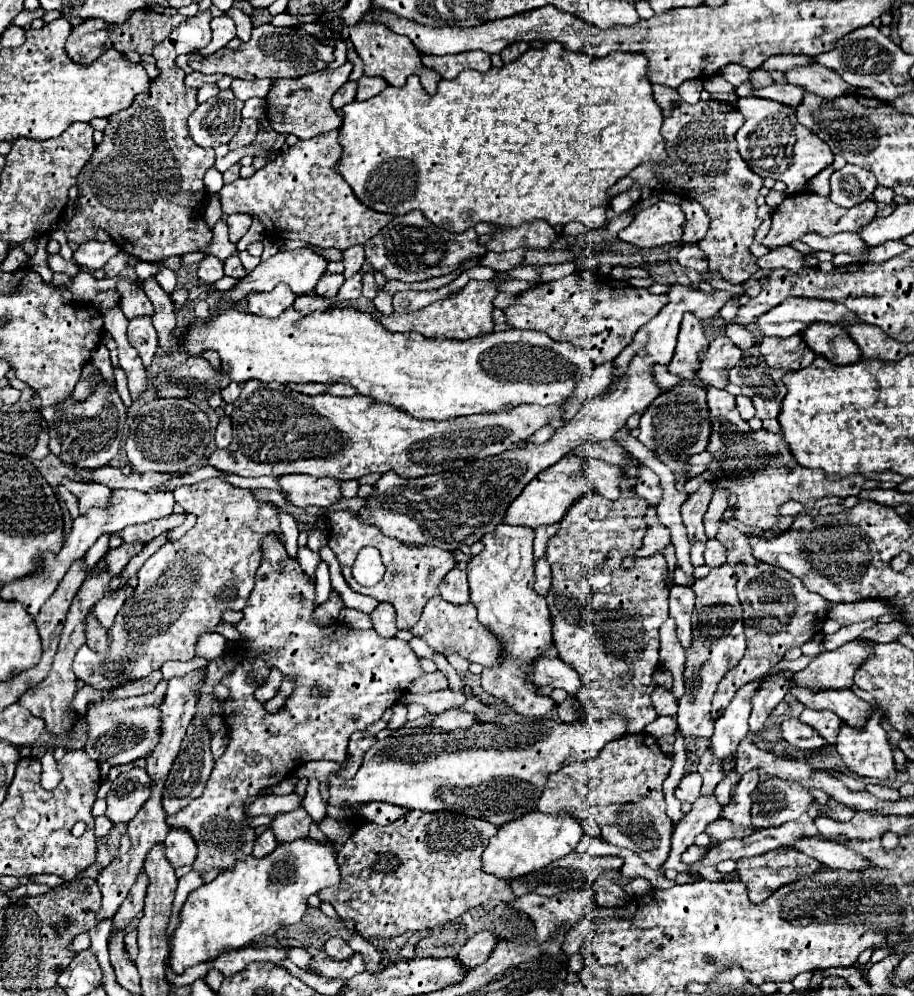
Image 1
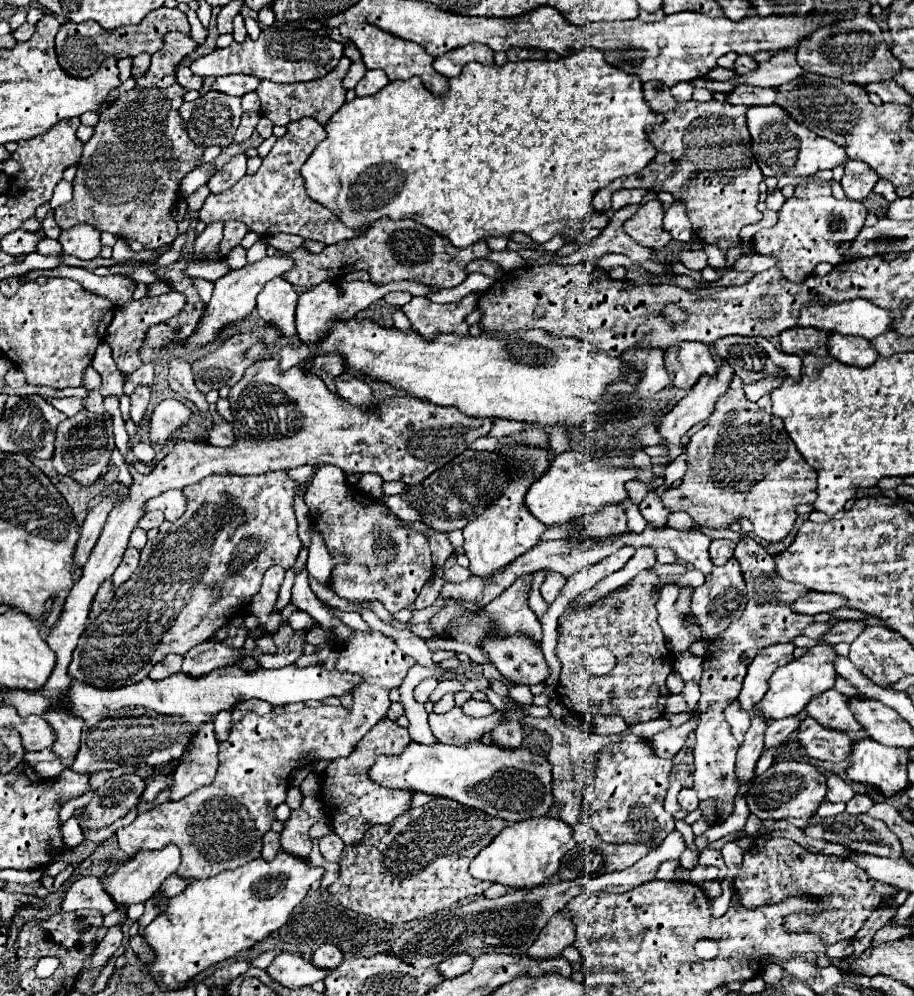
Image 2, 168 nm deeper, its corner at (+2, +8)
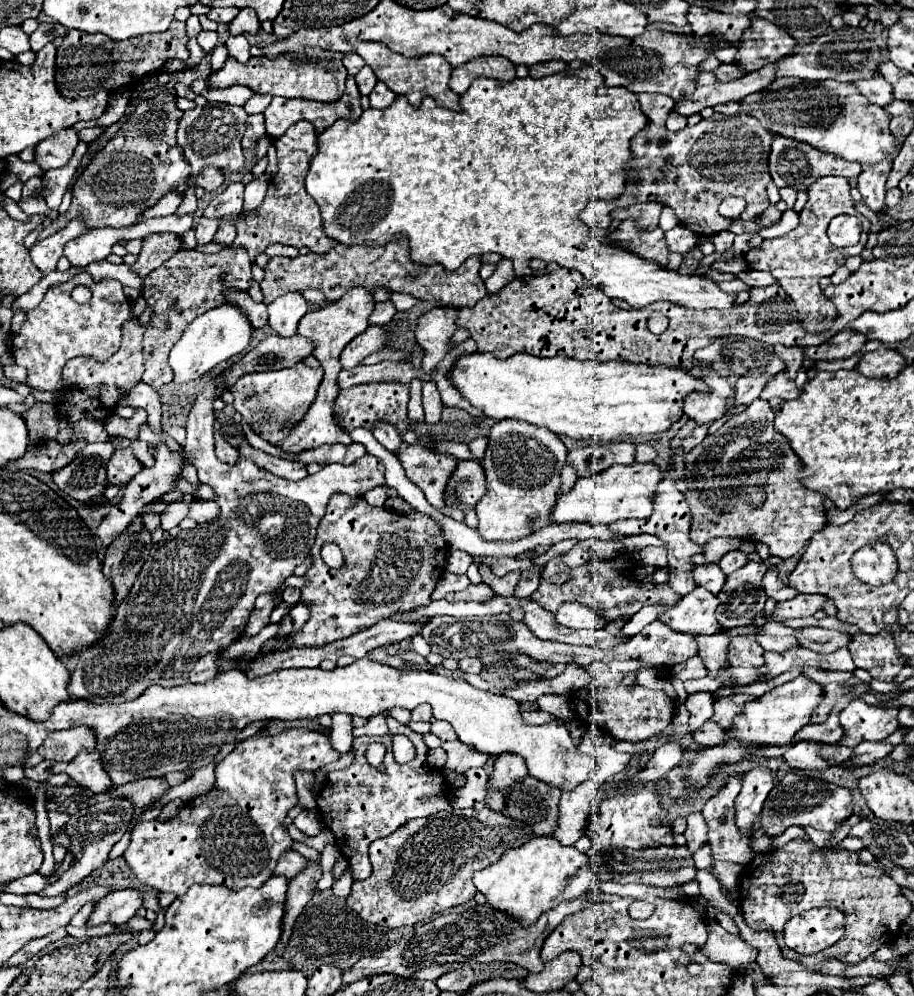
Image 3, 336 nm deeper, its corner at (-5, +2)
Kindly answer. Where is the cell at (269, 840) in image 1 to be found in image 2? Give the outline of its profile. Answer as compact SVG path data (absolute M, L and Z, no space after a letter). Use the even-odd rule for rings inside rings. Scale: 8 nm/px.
M272 830L264 834L264 838L262 838L262 844L264 844L264 848L262 848L262 858L264 858L264 860L272 860L272 858L276 856L276 852L280 850L278 834L276 834L276 832L272 832Z

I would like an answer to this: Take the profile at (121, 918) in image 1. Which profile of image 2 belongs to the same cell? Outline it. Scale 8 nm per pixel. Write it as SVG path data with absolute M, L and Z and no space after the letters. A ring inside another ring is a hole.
M116 924L116 926L110 926L104 940L98 944L94 956L92 956L92 966L90 968L96 968L96 966L104 966L108 962L108 958L118 950L118 946L122 944L122 924Z

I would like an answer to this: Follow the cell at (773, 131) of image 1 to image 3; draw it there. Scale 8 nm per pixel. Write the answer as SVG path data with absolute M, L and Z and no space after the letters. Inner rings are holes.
M773 138L771 154L769 154L769 172L777 186L791 186L793 190L801 192L823 176L857 178L861 172L861 164L835 158L835 154L823 154L819 150L811 150L809 146L803 146L803 142L787 142L787 138Z

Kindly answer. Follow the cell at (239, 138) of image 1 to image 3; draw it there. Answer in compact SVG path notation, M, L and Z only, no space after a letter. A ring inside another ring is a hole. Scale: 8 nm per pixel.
M253 114L253 116L249 116L249 118L247 118L247 130L245 130L243 142L241 142L243 150L253 148L253 144L257 142L257 138L263 136L263 134L265 134L265 118L263 118L263 114Z

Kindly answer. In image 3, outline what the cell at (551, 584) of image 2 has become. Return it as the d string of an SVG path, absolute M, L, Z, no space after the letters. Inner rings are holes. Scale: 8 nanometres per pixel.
M577 602L563 604L555 618L557 618L559 624L575 628L575 630L581 630L581 628L603 628L607 624L601 618L597 618L597 614L593 610L585 610L585 614L583 614L583 606L579 606Z

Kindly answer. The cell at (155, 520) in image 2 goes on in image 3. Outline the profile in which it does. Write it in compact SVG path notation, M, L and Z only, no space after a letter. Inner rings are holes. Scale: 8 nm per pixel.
M175 502L171 506L167 506L163 512L161 512L161 528L163 530L171 530L173 526L177 526L189 512L189 504L183 504L183 502Z

